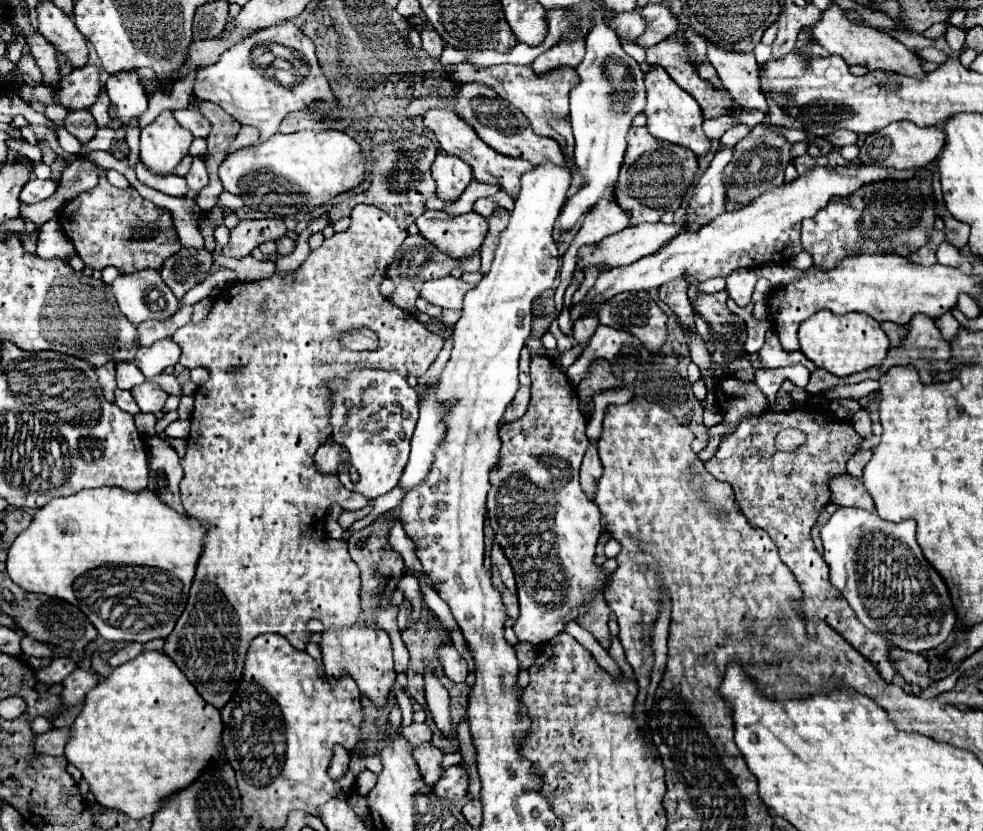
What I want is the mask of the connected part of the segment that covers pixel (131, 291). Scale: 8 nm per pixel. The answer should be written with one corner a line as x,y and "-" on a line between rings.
153,269
121,275
111,289
117,297
121,313
133,325
149,319
167,319
179,309
173,291
161,281
159,271

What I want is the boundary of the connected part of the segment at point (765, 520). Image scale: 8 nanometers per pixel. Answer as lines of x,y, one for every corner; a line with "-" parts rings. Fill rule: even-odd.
785,381
783,387
779,389
777,393
777,403
775,407
767,409
761,417
749,417
745,421
741,421
741,425
725,437
721,449
717,451
717,455
705,463
705,469
717,477
719,481
727,481
733,491
735,491
735,499
743,511
743,515
747,517
747,521
753,525
753,527
759,527
763,531
769,533
769,537
773,539
773,543
777,545
777,551
779,551
779,557
781,561
791,569
791,573
795,575
797,583
801,585
801,591
803,591
803,601
799,605
799,609
809,617
809,621
813,623
813,627
819,623
819,621
825,621
831,629
835,629
855,651
859,651
867,661
871,661
881,677
891,683
893,681
893,675
895,675
895,669
893,669
893,661
887,657
887,651
889,651
889,643
883,641
883,637
879,637
879,633
871,633
867,627
861,625
861,621
855,617
853,609
847,605
845,597
839,593
839,589
835,589
829,581
829,565
823,561
823,557
817,553
813,541
811,541
811,527
815,525
821,509
829,503
829,481
835,477
835,475
843,475
845,473
845,463
847,463
847,457
853,455
855,447
863,441
861,435
855,433
855,429
847,423
835,423
835,421
829,421
827,417
815,417
813,411
805,411
805,409
799,409
793,401
791,401
791,395
789,391
793,389
793,383
791,381
-
787,427
795,427
795,429
801,429
805,435
807,435
807,445
799,447
797,451
793,453
783,453
783,451
777,451
775,449
775,435
781,431
781,429
787,429

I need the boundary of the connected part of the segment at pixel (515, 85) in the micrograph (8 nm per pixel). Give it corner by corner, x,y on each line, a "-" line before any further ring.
459,63
455,65
455,73
453,73
453,81
459,81
459,83
483,83
491,89
495,89
499,93
501,99
509,101
511,105
515,105
517,109
523,111
523,115
529,119
533,131
537,135
543,135
543,137
551,137
555,139
561,149
563,149
563,137
559,137
559,133
551,131
551,125
549,125
549,119
551,117
569,117
569,91
579,83
579,75
575,73
575,69
571,67
561,67
561,69
555,69
543,77
535,75
531,67
527,65
495,65
495,67
475,67
471,63

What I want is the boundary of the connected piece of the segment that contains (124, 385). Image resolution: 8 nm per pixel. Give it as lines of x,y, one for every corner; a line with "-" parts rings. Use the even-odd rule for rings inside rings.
119,363
117,365
117,387
131,391
133,387
141,385
145,381
143,373
135,363

